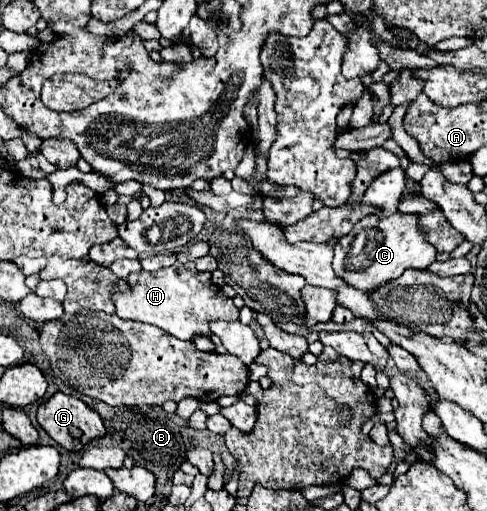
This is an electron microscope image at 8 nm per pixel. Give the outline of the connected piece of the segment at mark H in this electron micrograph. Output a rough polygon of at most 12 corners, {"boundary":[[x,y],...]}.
{"boundary":[[175,263],[129,275],[117,315],[181,341],[239,319],[209,271]]}

